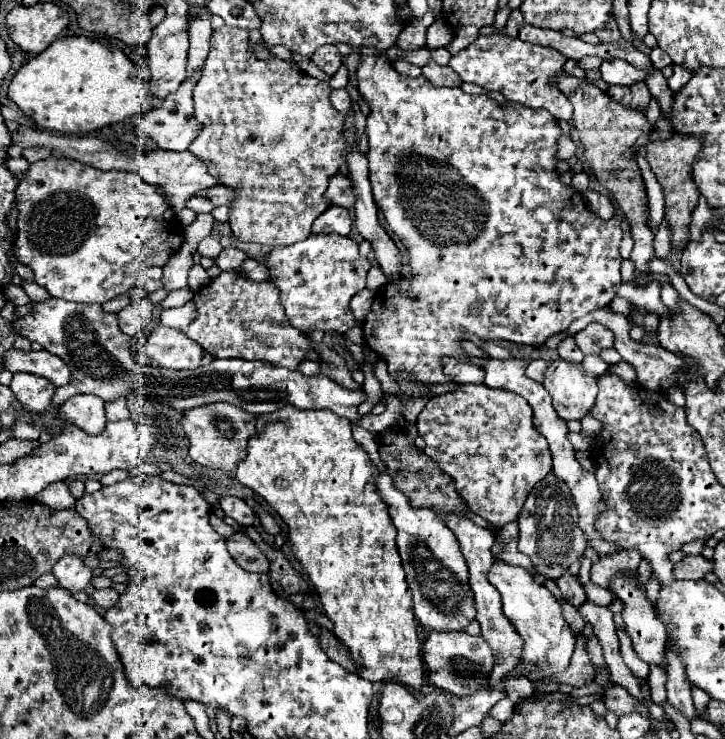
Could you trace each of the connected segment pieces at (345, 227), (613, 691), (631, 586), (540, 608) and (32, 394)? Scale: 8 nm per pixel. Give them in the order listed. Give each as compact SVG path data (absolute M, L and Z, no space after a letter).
M329 207L325 213L319 215L319 219L313 223L315 233L339 233L349 235L351 231L351 213L345 207Z
M615 685L615 687L607 689L607 693L603 695L603 701L605 701L607 709L615 711L617 715L631 713L631 711L635 711L635 705L637 705L637 701L621 685Z
M637 571L617 573L609 583L609 591L615 595L615 599L623 601L623 605L625 605L621 615L623 615L623 621L625 621L625 631L631 637L631 643L633 643L637 657L641 661L645 661L647 665L657 665L657 667L665 669L667 667L667 663L665 663L665 645L667 645L665 625L661 625L661 619L657 617L653 603L647 597L647 591L641 587L639 573Z
M493 559L493 565L487 573L489 583L501 593L503 599L503 613L505 617L515 625L517 633L523 637L525 647L523 647L523 659L533 661L541 667L539 673L531 675L531 681L549 677L551 673L559 673L567 669L573 649L575 649L575 635L571 633L569 625L565 623L561 615L561 605L553 597L553 593L541 585L529 571L523 567L513 567L501 559Z
M15 373L9 389L15 395L15 401L21 407L29 407L29 411L45 411L55 393L55 385L49 379L31 375L31 373Z

